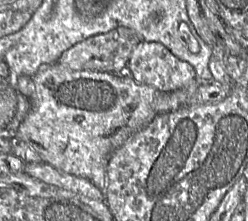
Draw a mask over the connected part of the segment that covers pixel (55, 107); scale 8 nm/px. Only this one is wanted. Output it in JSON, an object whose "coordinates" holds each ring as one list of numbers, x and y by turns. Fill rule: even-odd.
{"coordinates":[[56,61,42,66,33,76,30,109,19,125,16,136,37,151,43,161,66,173,89,179,104,194,108,159,131,136,150,124,158,115,184,106,218,103,231,92,229,85,209,83,211,82,199,83,195,79,179,90,164,92,137,82,127,74,72,70]]}

